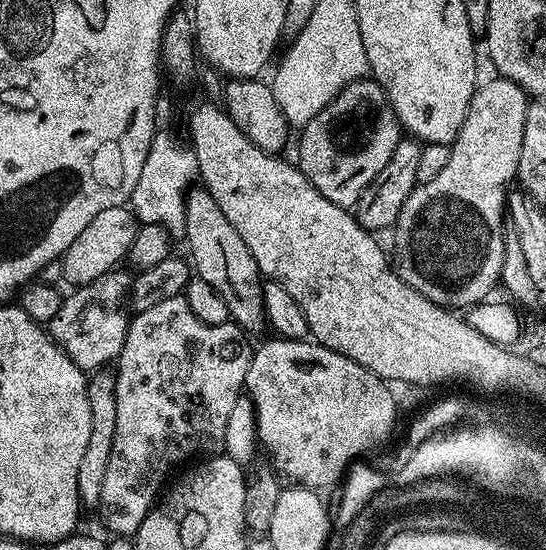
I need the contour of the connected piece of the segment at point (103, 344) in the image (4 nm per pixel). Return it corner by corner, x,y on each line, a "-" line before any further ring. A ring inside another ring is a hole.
110,270
89,284
77,286
72,291
73,295
65,294
62,309
58,309
58,314
46,325
52,339
85,373
99,370
106,366
104,364
118,359
125,344
130,318
126,300
130,295
133,276
120,270

